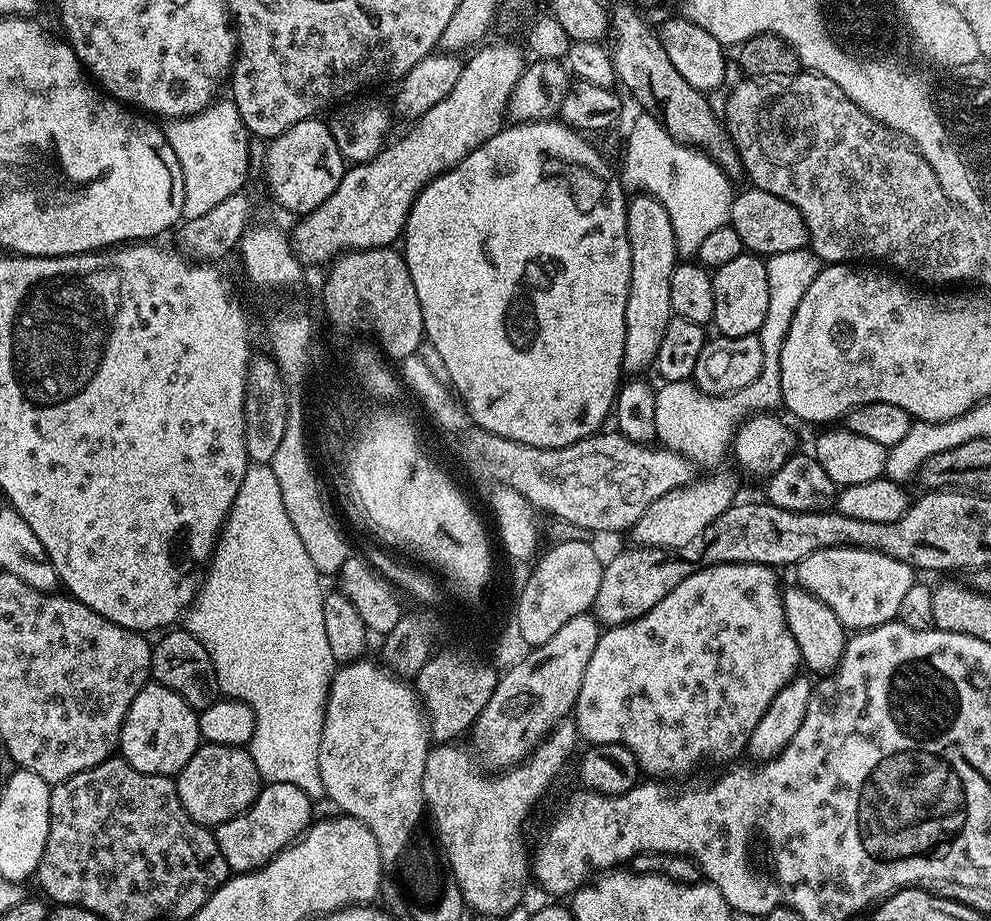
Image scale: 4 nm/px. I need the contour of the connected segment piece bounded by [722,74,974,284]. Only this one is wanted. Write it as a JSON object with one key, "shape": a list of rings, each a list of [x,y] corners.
{"shape":[[[797,74],[791,77],[789,84],[792,85],[785,92],[768,97],[764,97],[760,92],[755,92],[752,88],[736,88],[733,90],[724,112],[722,108],[728,135],[732,137],[734,146],[740,155],[743,175],[745,177],[748,175],[752,179],[749,180],[751,187],[766,190],[766,194],[772,194],[774,198],[784,200],[796,209],[796,213],[803,218],[807,228],[807,243],[810,245],[812,255],[825,265],[851,265],[853,262],[860,262],[856,260],[885,260],[893,268],[889,268],[893,273],[903,274],[905,277],[913,276],[914,279],[921,280],[924,284],[962,283],[963,274],[967,272],[970,262],[974,217],[962,205],[953,203],[949,199],[946,190],[942,190],[934,170],[930,170],[930,162],[926,162],[926,158],[919,152],[916,145],[899,132],[890,130],[882,122],[870,118],[870,114],[866,114],[866,110],[859,108],[837,84],[830,82],[830,78],[815,74]]]}

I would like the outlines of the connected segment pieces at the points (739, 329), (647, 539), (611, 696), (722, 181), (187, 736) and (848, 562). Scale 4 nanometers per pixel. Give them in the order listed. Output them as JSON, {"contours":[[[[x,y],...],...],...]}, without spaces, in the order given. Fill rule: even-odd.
{"contours":[[[[741,254],[731,262],[726,262],[726,266],[712,272],[712,285],[714,286],[712,324],[716,328],[715,331],[730,338],[757,335],[766,318],[766,306],[770,306],[770,285],[766,283],[764,260],[755,254]]],[[[724,484],[721,488],[682,487],[674,492],[666,493],[658,502],[654,502],[638,518],[638,522],[630,529],[630,537],[636,544],[644,548],[664,548],[660,550],[684,550],[689,547],[712,525],[716,517],[724,513],[725,508],[731,508],[734,503],[732,488]]],[[[715,564],[712,568],[702,568],[695,572],[690,578],[683,580],[678,586],[674,586],[674,590],[670,590],[670,594],[666,594],[666,598],[662,598],[662,602],[658,602],[658,606],[654,606],[644,616],[640,616],[637,620],[631,620],[628,624],[617,624],[609,627],[607,631],[601,635],[598,646],[594,650],[594,654],[590,658],[590,666],[586,666],[586,674],[582,678],[582,690],[576,699],[576,707],[574,709],[574,719],[576,722],[576,731],[581,737],[584,736],[589,740],[588,744],[592,746],[603,744],[623,744],[632,751],[638,758],[641,769],[649,777],[652,778],[676,778],[679,772],[688,772],[703,756],[736,756],[741,751],[747,749],[750,734],[754,734],[754,726],[758,726],[758,722],[762,722],[762,714],[766,714],[766,710],[770,706],[770,702],[774,702],[774,694],[778,694],[778,690],[782,690],[782,686],[786,686],[786,682],[790,682],[802,668],[800,651],[798,650],[798,642],[794,642],[794,634],[790,634],[788,623],[784,618],[784,606],[782,603],[781,593],[776,592],[776,576],[771,567],[767,564]]],[[[640,114],[628,132],[628,149],[624,152],[625,189],[639,190],[662,202],[666,214],[670,214],[670,226],[674,226],[677,253],[684,258],[695,257],[698,246],[714,230],[725,227],[732,215],[733,181],[707,151],[696,148],[676,140],[657,117]]],[[[149,682],[144,685],[138,698],[134,698],[134,702],[130,702],[130,710],[126,714],[120,731],[118,752],[125,762],[134,766],[134,770],[142,770],[146,774],[175,777],[184,769],[186,762],[190,762],[190,758],[196,753],[196,749],[200,747],[201,743],[200,717],[197,709],[190,707],[178,694],[174,694],[174,690],[155,682]]],[[[865,546],[818,550],[795,565],[794,572],[800,579],[799,587],[826,602],[848,630],[893,623],[898,617],[898,606],[902,606],[902,597],[918,580],[912,565],[905,560]]]]}

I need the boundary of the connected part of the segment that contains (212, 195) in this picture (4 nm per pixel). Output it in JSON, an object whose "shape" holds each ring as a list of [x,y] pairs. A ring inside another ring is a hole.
{"shape":[[[213,106],[197,122],[192,122],[186,132],[175,137],[176,157],[182,170],[184,183],[184,220],[202,218],[214,206],[226,202],[235,192],[241,191],[248,180],[248,127],[242,122],[234,106]]]}

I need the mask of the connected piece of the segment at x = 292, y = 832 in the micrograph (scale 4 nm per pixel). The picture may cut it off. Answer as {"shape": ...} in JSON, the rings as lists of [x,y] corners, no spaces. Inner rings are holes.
{"shape":[[[290,782],[265,783],[256,795],[254,803],[243,814],[215,825],[214,835],[218,842],[218,850],[222,850],[222,858],[226,858],[229,869],[236,874],[254,872],[270,863],[283,848],[295,844],[308,831],[314,820],[312,808],[314,808],[314,802],[305,792],[298,790],[298,786],[290,786]]]}

